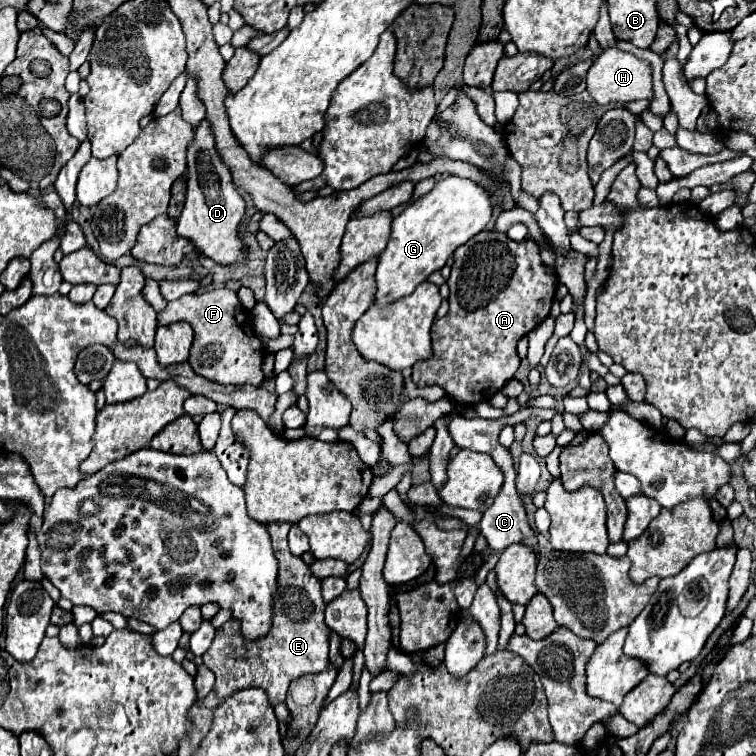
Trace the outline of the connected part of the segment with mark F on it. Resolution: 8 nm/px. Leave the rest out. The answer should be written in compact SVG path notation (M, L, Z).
M221 288L221 290L181 296L179 300L169 302L167 308L157 316L157 320L159 324L171 324L179 320L191 324L191 328L195 330L195 342L191 346L189 364L195 370L195 374L223 386L229 384L261 386L263 384L265 380L265 374L261 370L263 346L251 328L249 312L241 306L233 290Z

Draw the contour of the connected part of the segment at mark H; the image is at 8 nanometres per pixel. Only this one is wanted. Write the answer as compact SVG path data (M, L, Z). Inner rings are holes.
M607 48L601 52L597 62L587 72L587 90L599 104L609 102L631 102L631 100L653 100L653 76L651 64L647 60L639 60L631 52L623 52L619 48Z

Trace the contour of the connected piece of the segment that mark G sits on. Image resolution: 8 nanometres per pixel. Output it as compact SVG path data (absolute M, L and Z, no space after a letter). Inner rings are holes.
M447 176L439 180L427 196L409 204L397 218L393 218L391 238L387 248L379 256L379 266L375 274L375 304L383 308L411 294L417 288L417 284L429 278L429 274L441 270L447 258L461 244L479 234L491 220L491 214L491 198L487 190L479 184L459 176Z

